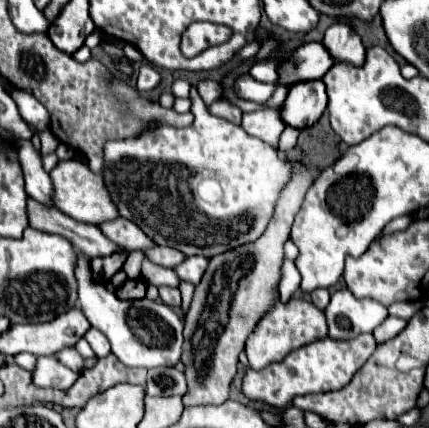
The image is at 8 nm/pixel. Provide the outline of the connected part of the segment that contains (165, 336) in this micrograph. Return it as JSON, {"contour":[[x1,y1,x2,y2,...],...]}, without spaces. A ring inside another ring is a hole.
{"contour":[[78,254,76,266,78,278,78,302,80,310,88,318,90,326,98,328,106,334,112,344,112,354,128,368,160,368,160,366,176,366,182,354,182,320,178,314,166,306,152,302,148,298,142,300,118,300,114,290,108,290,104,284,94,284,90,278,90,260]]}

